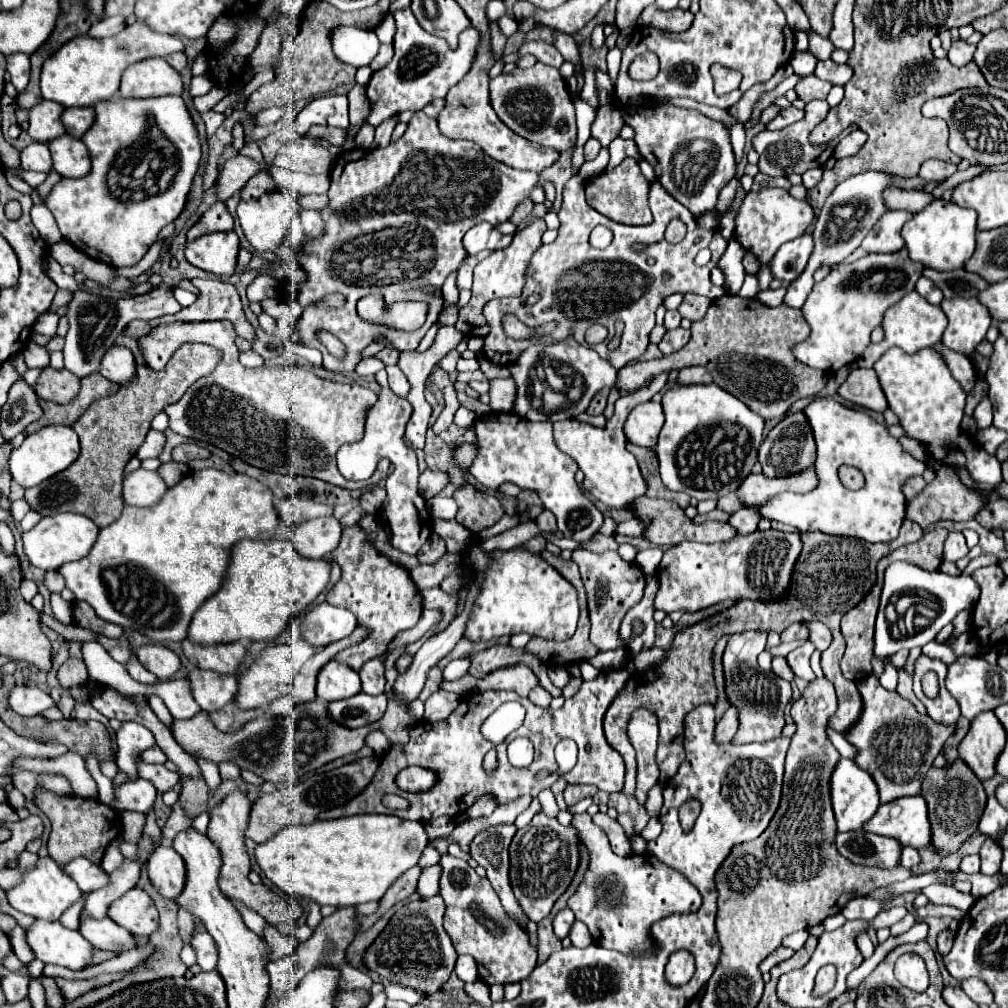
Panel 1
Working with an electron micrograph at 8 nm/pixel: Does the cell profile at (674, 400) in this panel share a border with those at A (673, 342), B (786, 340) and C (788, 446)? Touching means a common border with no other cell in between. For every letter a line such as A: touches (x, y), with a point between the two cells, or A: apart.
A: apart
B: touches (739, 400)
C: touches (758, 449)

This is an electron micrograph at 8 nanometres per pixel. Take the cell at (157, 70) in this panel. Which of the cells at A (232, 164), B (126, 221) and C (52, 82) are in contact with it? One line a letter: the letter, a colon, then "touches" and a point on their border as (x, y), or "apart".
A: apart
B: touches (148, 97)
C: touches (132, 64)

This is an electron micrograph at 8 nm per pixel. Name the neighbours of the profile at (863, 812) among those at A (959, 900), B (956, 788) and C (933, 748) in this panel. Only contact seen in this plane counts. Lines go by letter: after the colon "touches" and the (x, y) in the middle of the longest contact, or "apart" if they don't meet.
A: apart
B: apart
C: touches (871, 778)

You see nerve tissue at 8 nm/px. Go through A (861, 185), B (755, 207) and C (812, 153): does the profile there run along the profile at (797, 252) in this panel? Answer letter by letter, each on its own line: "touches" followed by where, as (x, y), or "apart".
A: touches (808, 259)
B: touches (779, 248)
C: apart

